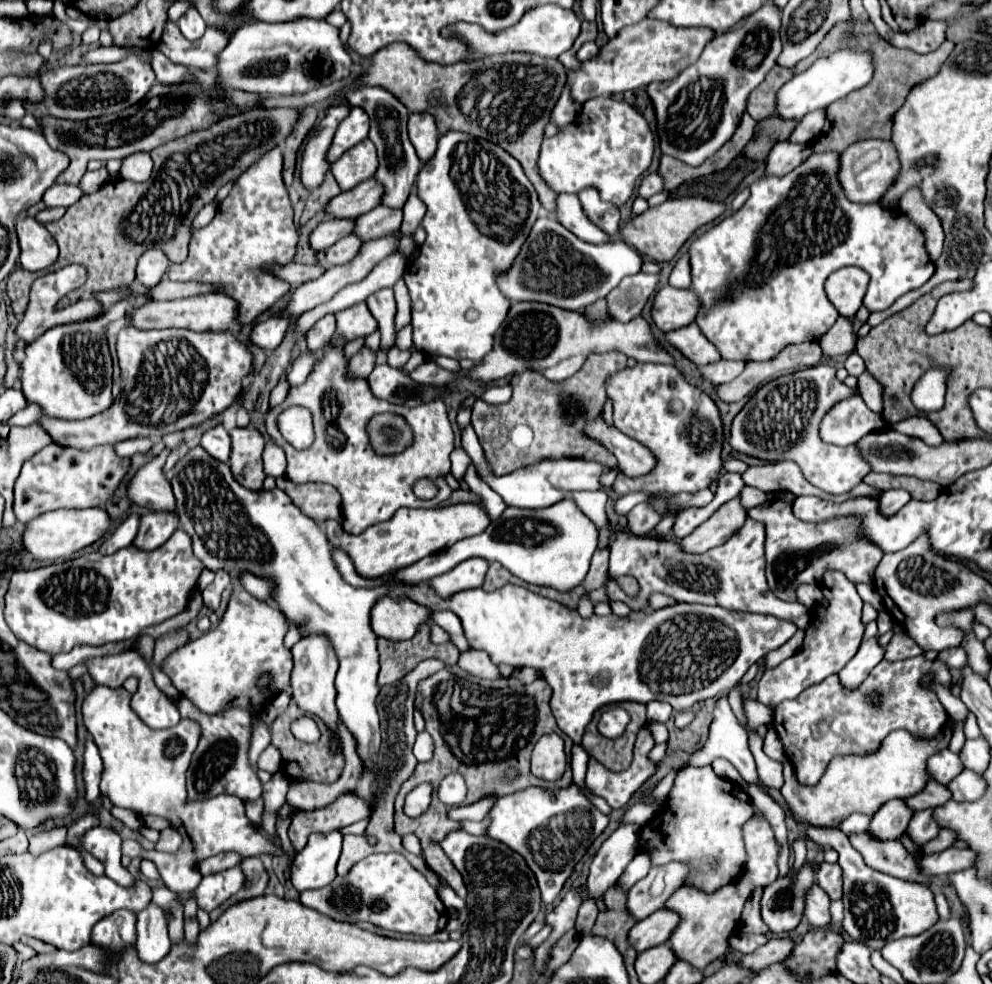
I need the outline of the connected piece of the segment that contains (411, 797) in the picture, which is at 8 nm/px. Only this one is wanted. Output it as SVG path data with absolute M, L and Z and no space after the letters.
M418 785L416 789L412 789L408 795L406 795L406 801L404 801L404 813L408 817L418 817L426 811L428 803L430 803L430 795L432 795L432 785Z

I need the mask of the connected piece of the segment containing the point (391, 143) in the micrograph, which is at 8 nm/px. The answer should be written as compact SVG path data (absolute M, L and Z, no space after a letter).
M354 87L348 89L348 93L344 93L344 97L348 99L348 103L354 107L362 107L368 115L370 115L370 139L374 141L376 149L378 149L378 161L380 167L374 173L374 179L378 183L382 183L384 187L384 195L380 199L380 205L392 207L392 209L402 209L410 191L414 189L414 181L416 175L420 171L422 161L418 159L414 145L408 139L408 131L406 131L406 121L408 121L408 109L402 107L402 103L388 93L382 87Z

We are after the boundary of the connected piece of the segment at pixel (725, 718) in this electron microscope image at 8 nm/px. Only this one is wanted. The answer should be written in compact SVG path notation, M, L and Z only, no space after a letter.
M722 697L716 703L714 721L710 725L710 739L706 741L706 745L700 751L696 751L692 755L688 765L704 767L704 765L710 765L716 757L728 759L748 783L762 785L758 779L758 773L756 773L754 757L748 749L746 731L742 729L736 715L732 713L726 697Z

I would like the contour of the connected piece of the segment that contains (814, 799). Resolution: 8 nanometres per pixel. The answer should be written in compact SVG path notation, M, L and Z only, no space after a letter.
M892 731L874 755L864 757L834 757L826 767L822 781L816 785L800 785L790 761L784 761L784 785L780 789L792 817L800 825L838 827L842 819L852 813L872 815L890 799L908 799L924 789L928 783L926 761L930 755L948 747L952 733L944 731L936 739L916 739L906 731Z

